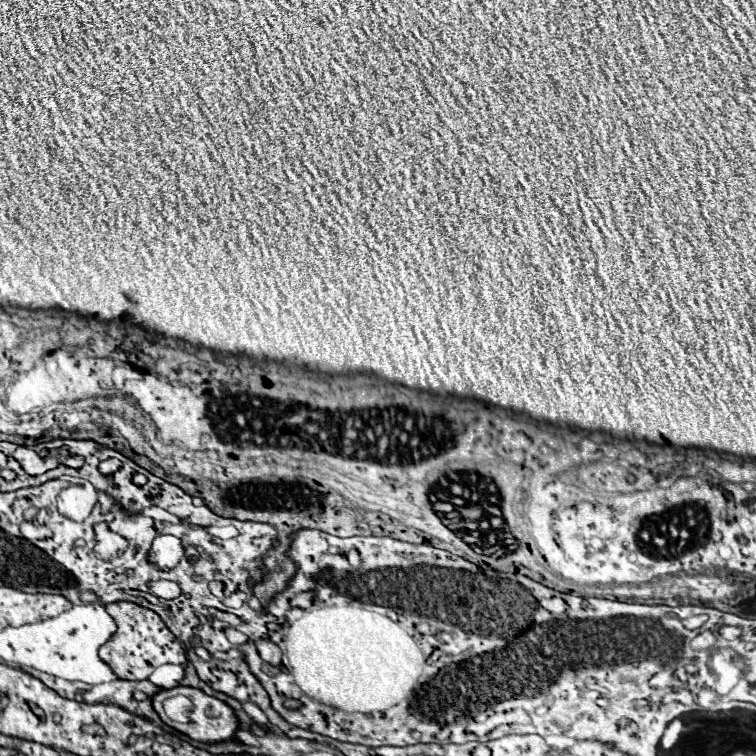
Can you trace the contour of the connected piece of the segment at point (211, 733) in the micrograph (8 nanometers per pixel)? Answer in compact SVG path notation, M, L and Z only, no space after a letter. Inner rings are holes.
M190 686L162 688L162 690L158 690L158 692L156 692L156 694L150 698L150 702L152 702L152 708L154 708L154 710L156 710L156 714L162 718L162 722L164 722L164 724L168 724L170 728L174 728L174 730L178 730L178 732L182 732L182 734L190 736L192 740L200 740L200 742L236 740L234 732L238 730L238 718L236 718L236 714L232 712L232 708L230 708L230 706L226 706L222 700L218 700L218 698L212 698L212 696L204 694L204 692L202 692L202 690L198 690L198 688L190 688ZM176 694L184 694L184 696L188 696L188 698L190 698L190 702L192 702L192 710L190 710L190 722L186 722L186 724L172 722L172 720L170 720L170 718L164 714L162 700L164 700L164 698L168 698L168 696L176 696Z

